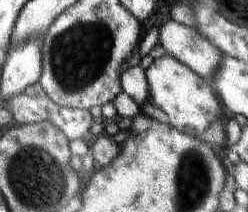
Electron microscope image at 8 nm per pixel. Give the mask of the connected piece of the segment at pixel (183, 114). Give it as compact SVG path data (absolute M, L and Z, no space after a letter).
M165 54L161 58L154 59L145 70L145 75L148 80L150 102L168 116L169 124L176 130L186 130L188 134L199 133L206 130L218 118L222 104L209 81L192 72L188 66L184 66L173 56Z

